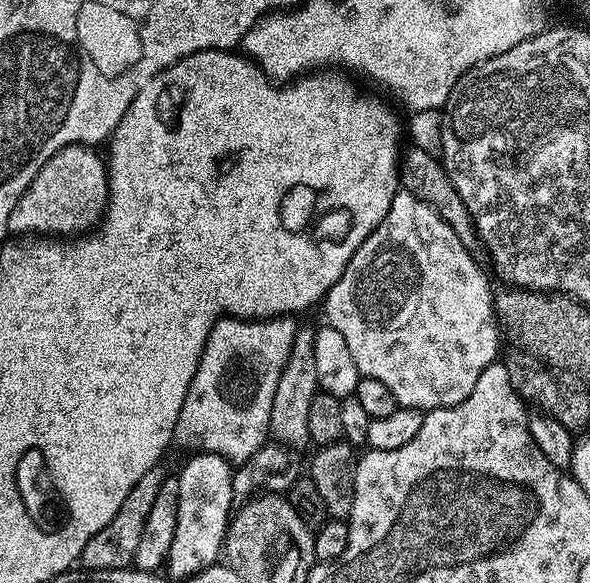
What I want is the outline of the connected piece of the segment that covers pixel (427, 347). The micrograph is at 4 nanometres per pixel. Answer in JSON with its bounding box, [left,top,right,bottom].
[322,190,501,413]

